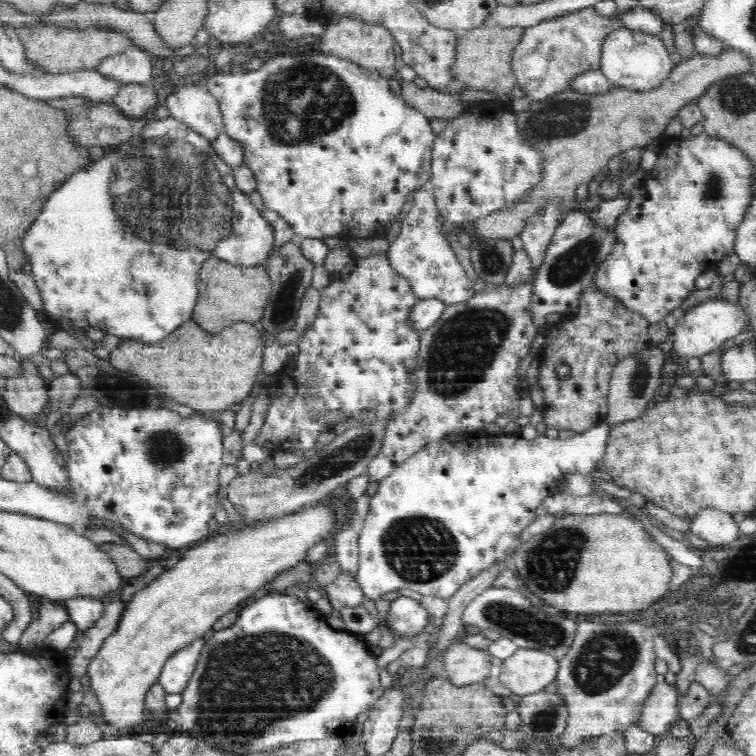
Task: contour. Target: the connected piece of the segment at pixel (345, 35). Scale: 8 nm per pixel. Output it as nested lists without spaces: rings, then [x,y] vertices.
[[[346,16],[346,18],[326,26],[318,44],[320,44],[322,52],[352,61],[368,71],[376,71],[389,80],[398,74],[396,63],[399,53],[394,52],[396,43],[388,28],[360,22],[360,20],[353,20],[350,16]]]

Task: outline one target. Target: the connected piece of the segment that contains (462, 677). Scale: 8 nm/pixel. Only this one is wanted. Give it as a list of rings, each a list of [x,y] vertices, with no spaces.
[[[462,635],[452,640],[444,652],[444,672],[456,686],[482,682],[490,676],[490,654],[470,647],[461,641]]]

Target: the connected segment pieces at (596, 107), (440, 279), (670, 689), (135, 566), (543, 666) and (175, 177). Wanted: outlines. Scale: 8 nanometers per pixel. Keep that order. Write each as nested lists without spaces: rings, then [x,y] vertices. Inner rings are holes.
[[[728,47],[719,55],[694,54],[690,59],[682,59],[673,66],[667,80],[647,91],[617,87],[602,94],[582,94],[568,89],[548,99],[532,100],[528,109],[516,114],[516,124],[520,134],[544,159],[540,181],[522,200],[512,204],[512,208],[502,208],[500,212],[477,219],[476,230],[468,226],[466,233],[478,232],[478,238],[511,240],[520,236],[528,219],[544,207],[575,205],[577,186],[589,183],[614,155],[636,146],[648,146],[661,138],[666,126],[686,104],[697,102],[716,82],[745,73],[753,73],[748,55]]]
[[[429,187],[418,189],[410,196],[410,203],[407,205],[404,214],[401,216],[400,222],[400,234],[396,237],[396,240],[393,240],[390,243],[386,253],[388,255],[388,261],[390,261],[394,269],[398,271],[400,278],[410,281],[414,294],[420,299],[438,299],[447,305],[470,300],[470,298],[476,294],[476,291],[474,291],[474,282],[466,275],[464,268],[458,261],[458,257],[454,251],[452,251],[450,244],[446,239],[446,235],[442,233],[434,194]]]
[[[659,680],[654,686],[649,700],[642,708],[642,714],[640,714],[637,724],[656,736],[666,736],[671,725],[680,718],[679,698],[680,692],[676,686]]]
[[[101,543],[99,544],[99,548],[103,550],[104,553],[108,554],[108,557],[112,558],[112,562],[115,562],[119,575],[125,580],[144,574],[146,568],[152,564],[152,562],[148,562],[146,558],[137,554],[128,545]]]
[[[518,648],[510,658],[503,660],[499,679],[514,695],[524,697],[528,694],[540,692],[548,684],[554,682],[558,671],[559,661],[556,657],[546,654],[542,650],[536,650],[535,648]]]
[[[172,116],[149,120],[142,128],[141,133],[120,144],[117,152],[107,151],[102,158],[90,162],[83,169],[69,175],[68,180],[65,180],[64,184],[48,198],[48,202],[42,208],[42,214],[36,218],[36,222],[30,226],[24,242],[21,242],[28,262],[32,266],[31,273],[40,291],[44,310],[52,318],[70,318],[70,322],[78,330],[84,328],[84,326],[96,326],[102,332],[114,334],[114,336],[118,336],[122,340],[142,340],[144,343],[155,343],[156,340],[162,340],[164,336],[168,336],[170,332],[174,332],[178,326],[182,326],[184,322],[188,322],[192,318],[192,310],[194,310],[198,298],[198,280],[200,279],[198,272],[200,272],[200,266],[204,264],[204,260],[207,261],[212,257],[218,257],[220,260],[225,260],[240,267],[253,267],[267,261],[275,242],[272,225],[264,219],[262,212],[252,205],[252,202],[248,199],[249,195],[239,190],[234,180],[234,168],[228,166],[215,153],[215,149],[211,147],[211,144],[212,142],[207,137],[200,136],[200,133],[192,130],[192,127]],[[146,182],[152,188],[150,192],[146,192]]]

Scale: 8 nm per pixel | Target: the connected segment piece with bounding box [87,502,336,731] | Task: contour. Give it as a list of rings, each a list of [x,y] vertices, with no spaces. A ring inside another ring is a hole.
[[[316,504],[284,518],[268,519],[262,526],[254,526],[240,530],[236,534],[218,535],[218,538],[202,546],[192,546],[180,559],[174,568],[164,571],[145,588],[134,593],[127,602],[116,630],[106,638],[96,656],[87,666],[91,690],[96,694],[102,705],[103,720],[116,728],[126,731],[127,727],[142,723],[144,718],[145,697],[152,684],[159,682],[159,676],[174,652],[188,646],[193,640],[198,640],[206,634],[211,626],[221,617],[226,616],[236,608],[242,600],[250,598],[252,594],[260,595],[262,588],[266,588],[279,572],[287,571],[300,563],[300,558],[306,558],[308,548],[324,540],[336,528],[332,504]]]

